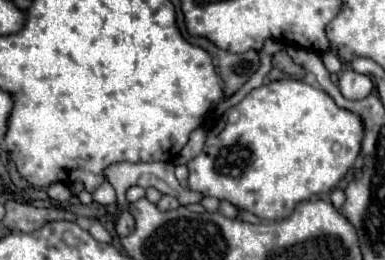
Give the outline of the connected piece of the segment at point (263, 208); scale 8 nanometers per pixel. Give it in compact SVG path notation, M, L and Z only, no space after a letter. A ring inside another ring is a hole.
M291 78L273 80L267 86L255 88L223 118L219 128L211 130L211 136L207 136L201 154L187 164L187 184L203 196L229 200L233 206L249 210L263 220L283 220L299 202L309 200L313 194L331 192L359 156L365 132L361 116L339 108L327 92Z

